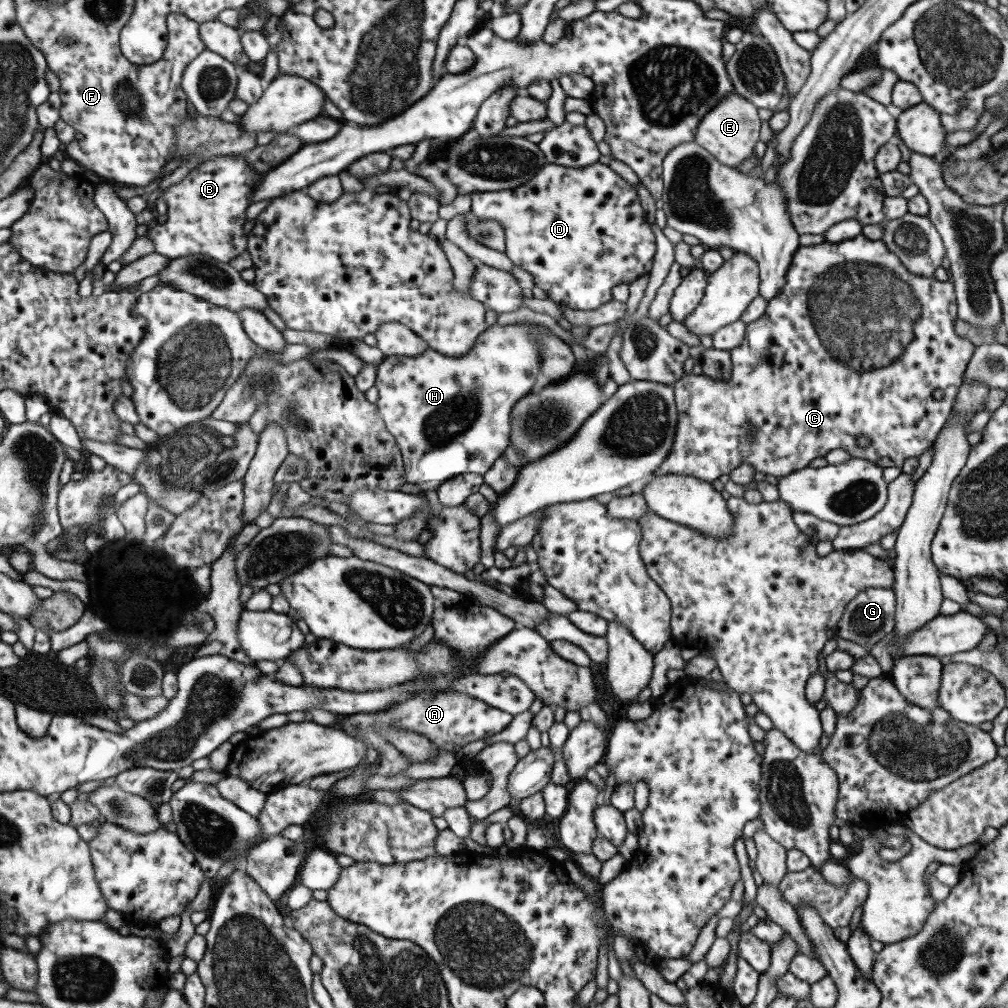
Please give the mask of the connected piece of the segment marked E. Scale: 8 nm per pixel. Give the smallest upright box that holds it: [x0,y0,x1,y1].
[693,91,761,168]

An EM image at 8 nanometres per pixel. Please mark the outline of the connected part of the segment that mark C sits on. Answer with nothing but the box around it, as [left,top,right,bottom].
[654,234,977,483]

